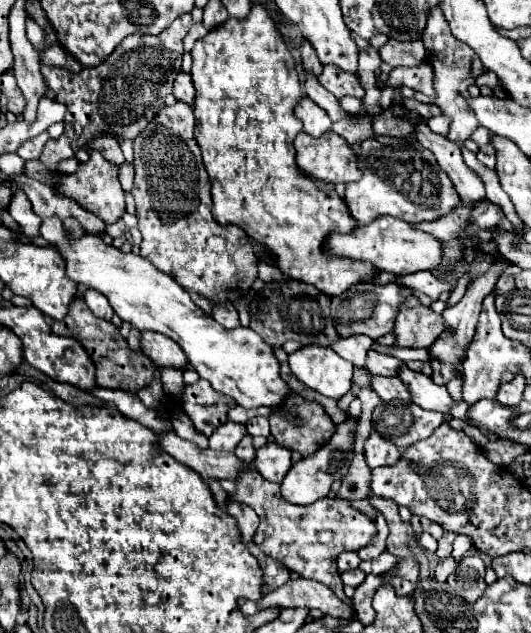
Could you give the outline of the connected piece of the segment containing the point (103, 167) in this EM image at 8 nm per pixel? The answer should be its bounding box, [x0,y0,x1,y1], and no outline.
[57,151,125,223]

